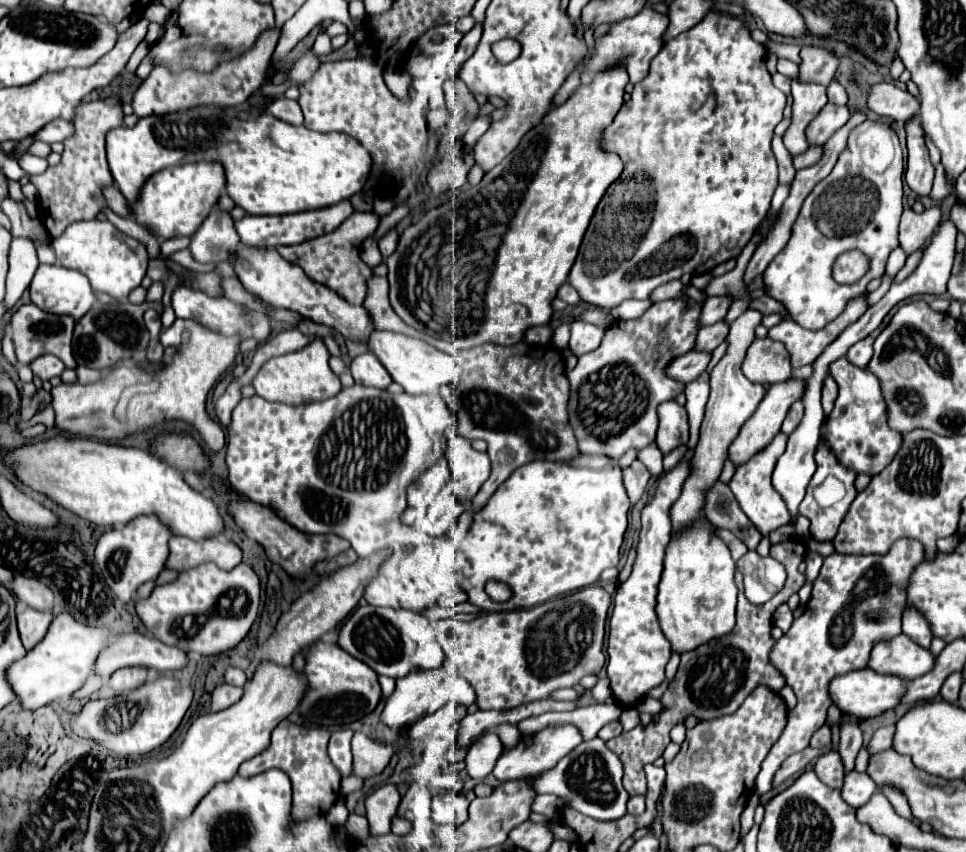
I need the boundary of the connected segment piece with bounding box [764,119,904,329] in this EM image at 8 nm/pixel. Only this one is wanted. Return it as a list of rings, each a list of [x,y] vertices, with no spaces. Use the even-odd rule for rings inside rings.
[[[868,119],[850,133],[848,147],[840,155],[832,173],[826,179],[822,179],[806,197],[786,249],[782,249],[782,253],[778,253],[774,261],[768,265],[768,269],[764,271],[764,285],[768,287],[768,295],[782,301],[790,317],[798,321],[802,327],[822,329],[822,325],[832,321],[836,313],[842,311],[842,307],[846,307],[846,301],[850,297],[856,297],[858,293],[866,291],[870,279],[884,275],[884,267],[890,251],[894,251],[900,245],[898,225],[902,215],[903,175],[904,157],[896,131],[884,121]],[[852,249],[864,253],[870,261],[870,267],[860,281],[852,285],[840,285],[832,277],[832,265],[842,253]]]

